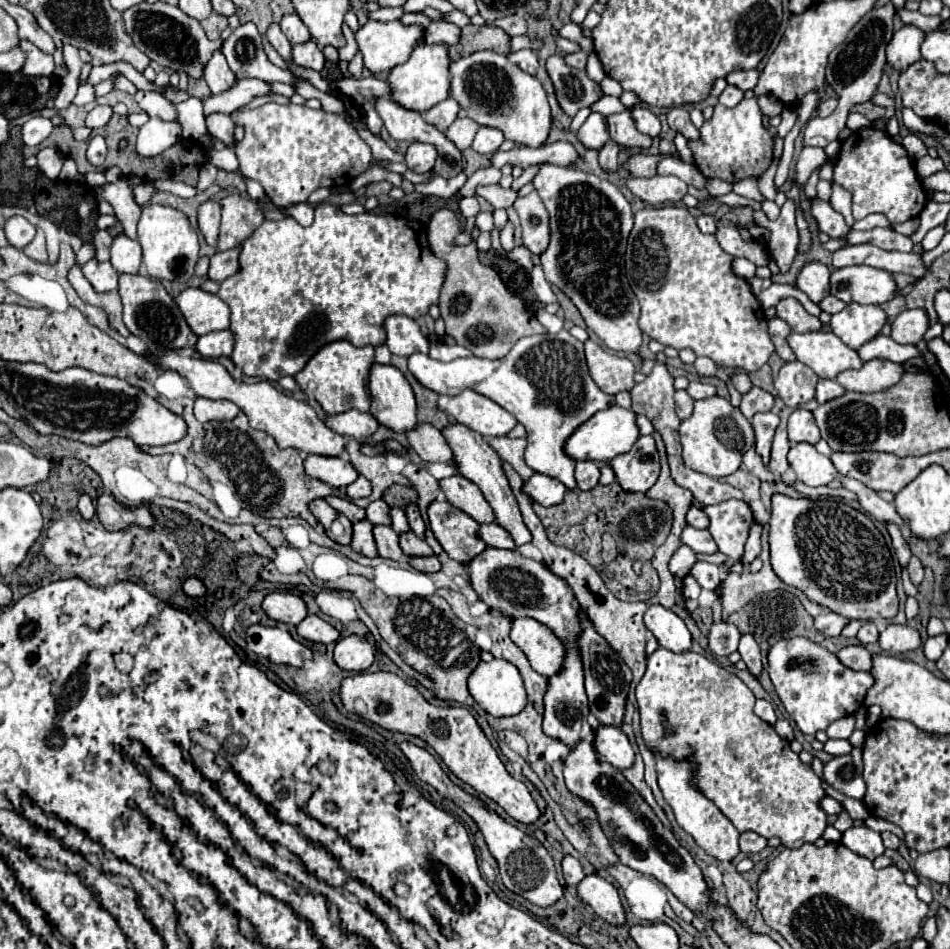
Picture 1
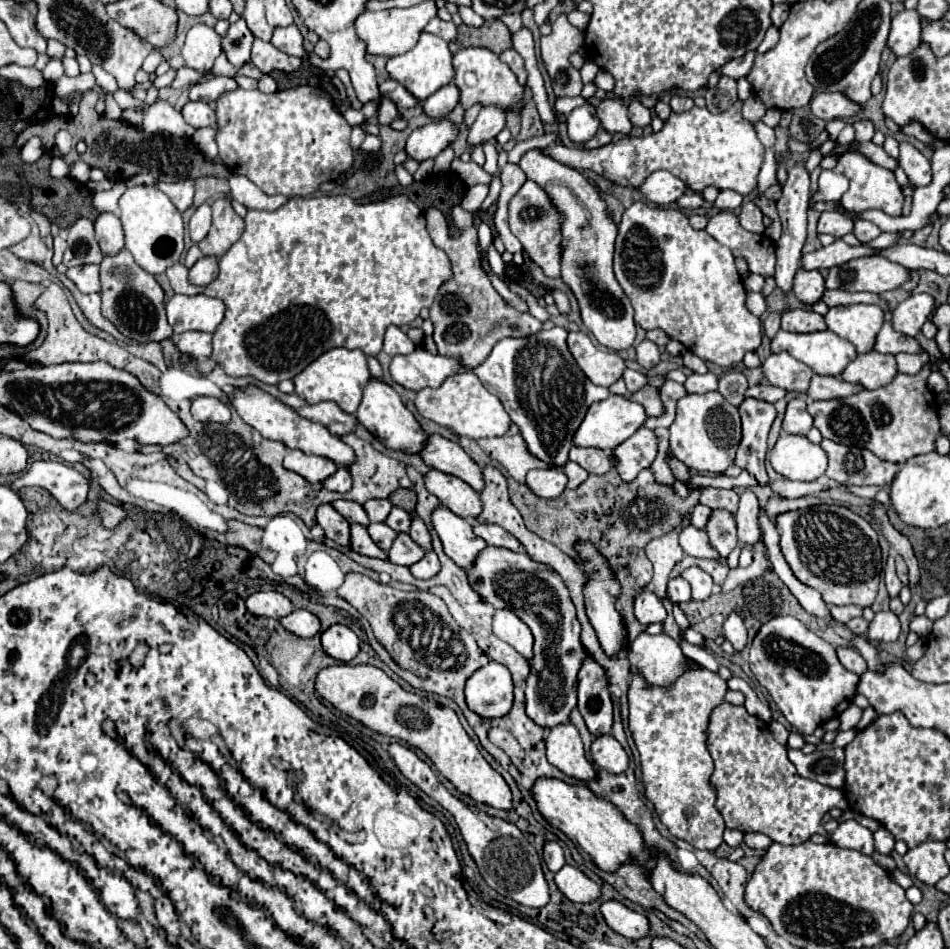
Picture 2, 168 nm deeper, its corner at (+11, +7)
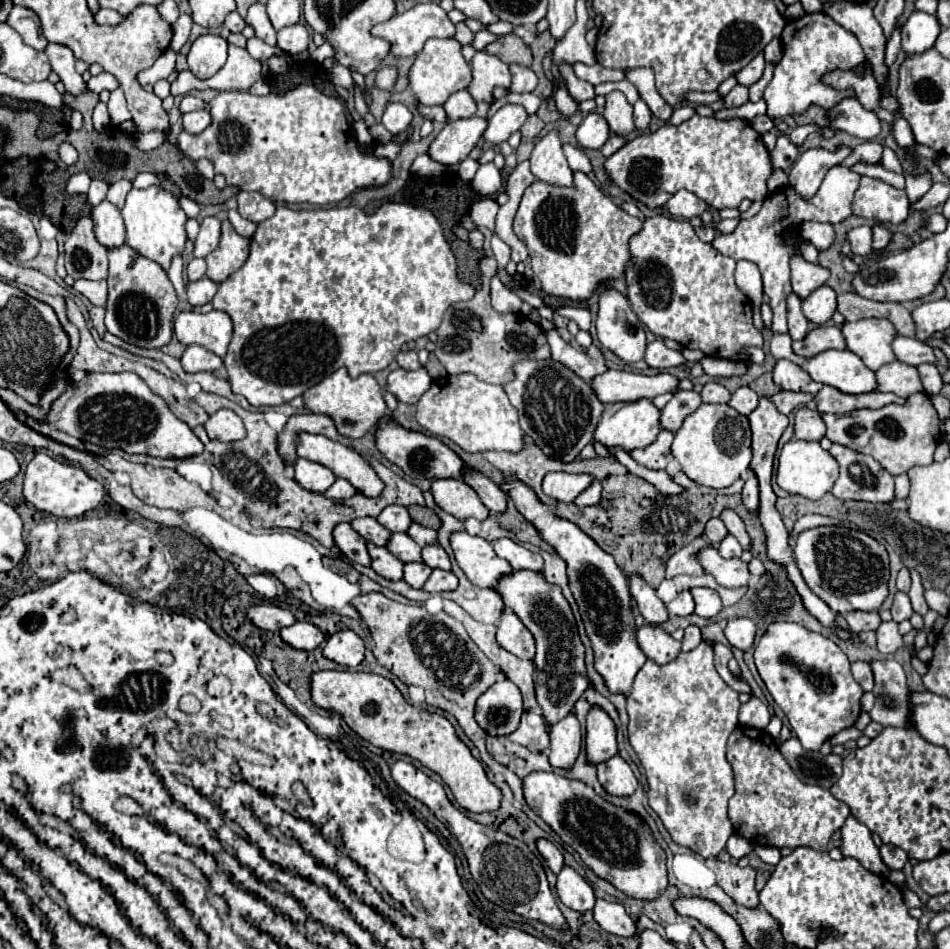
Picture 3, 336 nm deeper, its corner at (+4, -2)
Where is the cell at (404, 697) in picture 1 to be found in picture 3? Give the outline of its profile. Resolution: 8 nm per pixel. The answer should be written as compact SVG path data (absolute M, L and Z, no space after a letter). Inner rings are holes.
M319 671L311 675L311 697L317 707L339 713L345 723L365 741L385 751L409 755L435 771L449 785L463 809L485 813L501 807L501 791L487 779L483 765L457 737L455 727L445 717L435 713L431 715L423 707L413 707L407 703L389 679L373 673Z

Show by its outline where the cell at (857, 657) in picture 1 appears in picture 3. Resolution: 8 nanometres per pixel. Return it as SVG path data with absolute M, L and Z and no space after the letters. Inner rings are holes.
M855 661L855 663L851 663L851 671L853 671L853 677L861 685L863 691L871 691L873 689L873 673L871 673L869 663Z

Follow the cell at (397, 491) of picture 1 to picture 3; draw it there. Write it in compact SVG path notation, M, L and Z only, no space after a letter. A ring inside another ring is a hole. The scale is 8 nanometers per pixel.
M409 505L407 507L411 519L419 525L431 527L431 529L439 529L439 517L429 509L429 507L421 507L421 505Z

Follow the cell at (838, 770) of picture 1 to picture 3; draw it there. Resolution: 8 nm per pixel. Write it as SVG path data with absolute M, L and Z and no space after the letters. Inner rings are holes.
M797 737L781 743L779 749L803 783L831 789L841 777L839 755L819 755L819 751L805 751Z

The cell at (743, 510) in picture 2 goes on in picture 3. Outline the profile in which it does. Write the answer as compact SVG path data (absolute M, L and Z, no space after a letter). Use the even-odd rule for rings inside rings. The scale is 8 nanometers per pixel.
M749 471L749 479L745 481L743 487L743 505L747 511L755 513L757 511L757 501L759 501L759 487L757 487L757 477L753 477L753 471Z

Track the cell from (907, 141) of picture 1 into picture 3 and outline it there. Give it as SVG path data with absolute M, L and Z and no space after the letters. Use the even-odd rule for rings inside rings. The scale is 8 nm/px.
M921 173L921 175L905 175L907 179L907 187L905 187L905 193L911 201L917 201L919 197L923 197L929 187L931 187L931 173Z

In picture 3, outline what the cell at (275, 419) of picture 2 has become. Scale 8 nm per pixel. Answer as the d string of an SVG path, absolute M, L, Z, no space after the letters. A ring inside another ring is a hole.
M299 433L297 435L297 457L321 463L329 467L337 477L347 479L357 491L377 497L383 489L383 481L377 477L373 467L355 451L331 441L325 435Z

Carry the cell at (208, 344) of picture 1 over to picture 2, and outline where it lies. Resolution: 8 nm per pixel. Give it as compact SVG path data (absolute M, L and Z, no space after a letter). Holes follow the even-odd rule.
M184 332L178 340L178 350L190 358L208 358L212 354L212 334L208 332Z

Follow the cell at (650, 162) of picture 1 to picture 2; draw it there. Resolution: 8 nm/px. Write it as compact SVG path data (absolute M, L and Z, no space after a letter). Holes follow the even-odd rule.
M740 100L734 102L730 110L720 114L712 114L706 108L694 106L688 112L672 112L664 122L664 128L660 132L652 132L650 136L626 136L596 150L576 150L554 144L546 150L546 154L566 166L578 170L594 170L596 174L622 186L628 184L632 188L640 188L642 180L646 180L650 172L668 170L684 180L694 192L702 192L706 186L714 186L718 190L736 190L742 196L748 196L756 188L756 178L764 158L764 146L756 138L754 126L742 118L740 110Z

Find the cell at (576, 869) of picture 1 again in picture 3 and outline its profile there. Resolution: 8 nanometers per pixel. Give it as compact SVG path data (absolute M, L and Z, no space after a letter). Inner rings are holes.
M539 839L539 841L537 841L537 849L539 849L539 853L543 855L543 859L547 861L547 865L549 865L549 869L551 869L553 873L559 873L559 871L563 869L563 865L565 865L563 853L561 853L551 841Z

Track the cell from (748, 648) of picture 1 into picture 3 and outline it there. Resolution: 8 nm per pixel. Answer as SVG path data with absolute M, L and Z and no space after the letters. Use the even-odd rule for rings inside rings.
M743 617L731 619L725 627L725 637L733 647L747 651L755 639L755 623L751 619L743 619Z

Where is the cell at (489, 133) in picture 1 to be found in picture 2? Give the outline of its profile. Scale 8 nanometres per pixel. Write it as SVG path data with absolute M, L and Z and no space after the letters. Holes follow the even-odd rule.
M484 106L468 132L468 142L472 146L490 142L496 138L496 134L504 126L506 126L506 110L498 108L498 106Z

